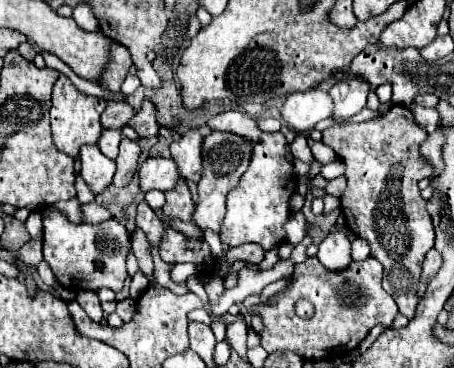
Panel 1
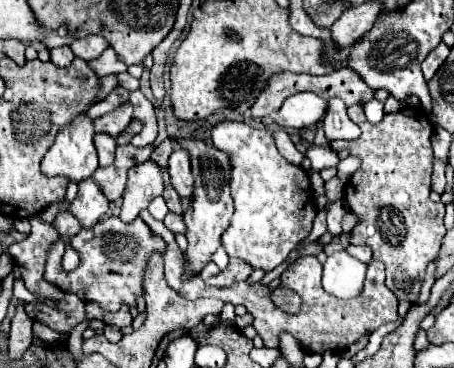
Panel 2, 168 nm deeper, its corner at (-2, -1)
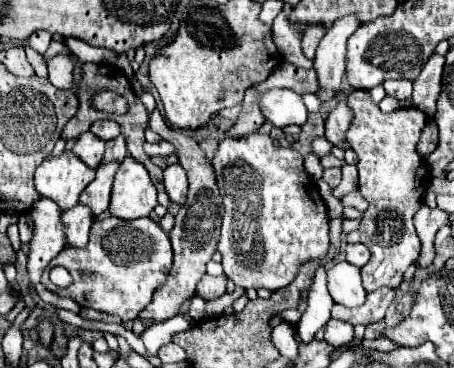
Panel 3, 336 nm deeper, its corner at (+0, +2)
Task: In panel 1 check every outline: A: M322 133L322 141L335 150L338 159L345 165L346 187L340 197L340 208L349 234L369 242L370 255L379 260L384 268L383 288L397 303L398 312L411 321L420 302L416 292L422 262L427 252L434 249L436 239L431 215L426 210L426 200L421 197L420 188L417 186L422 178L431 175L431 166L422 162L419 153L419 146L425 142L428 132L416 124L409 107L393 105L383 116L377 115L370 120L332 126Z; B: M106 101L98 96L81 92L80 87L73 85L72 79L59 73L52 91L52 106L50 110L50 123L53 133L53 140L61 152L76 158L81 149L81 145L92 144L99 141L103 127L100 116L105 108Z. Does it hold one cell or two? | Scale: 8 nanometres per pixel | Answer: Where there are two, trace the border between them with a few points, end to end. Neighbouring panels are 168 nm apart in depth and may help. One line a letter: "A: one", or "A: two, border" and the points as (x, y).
A: one
B: one

